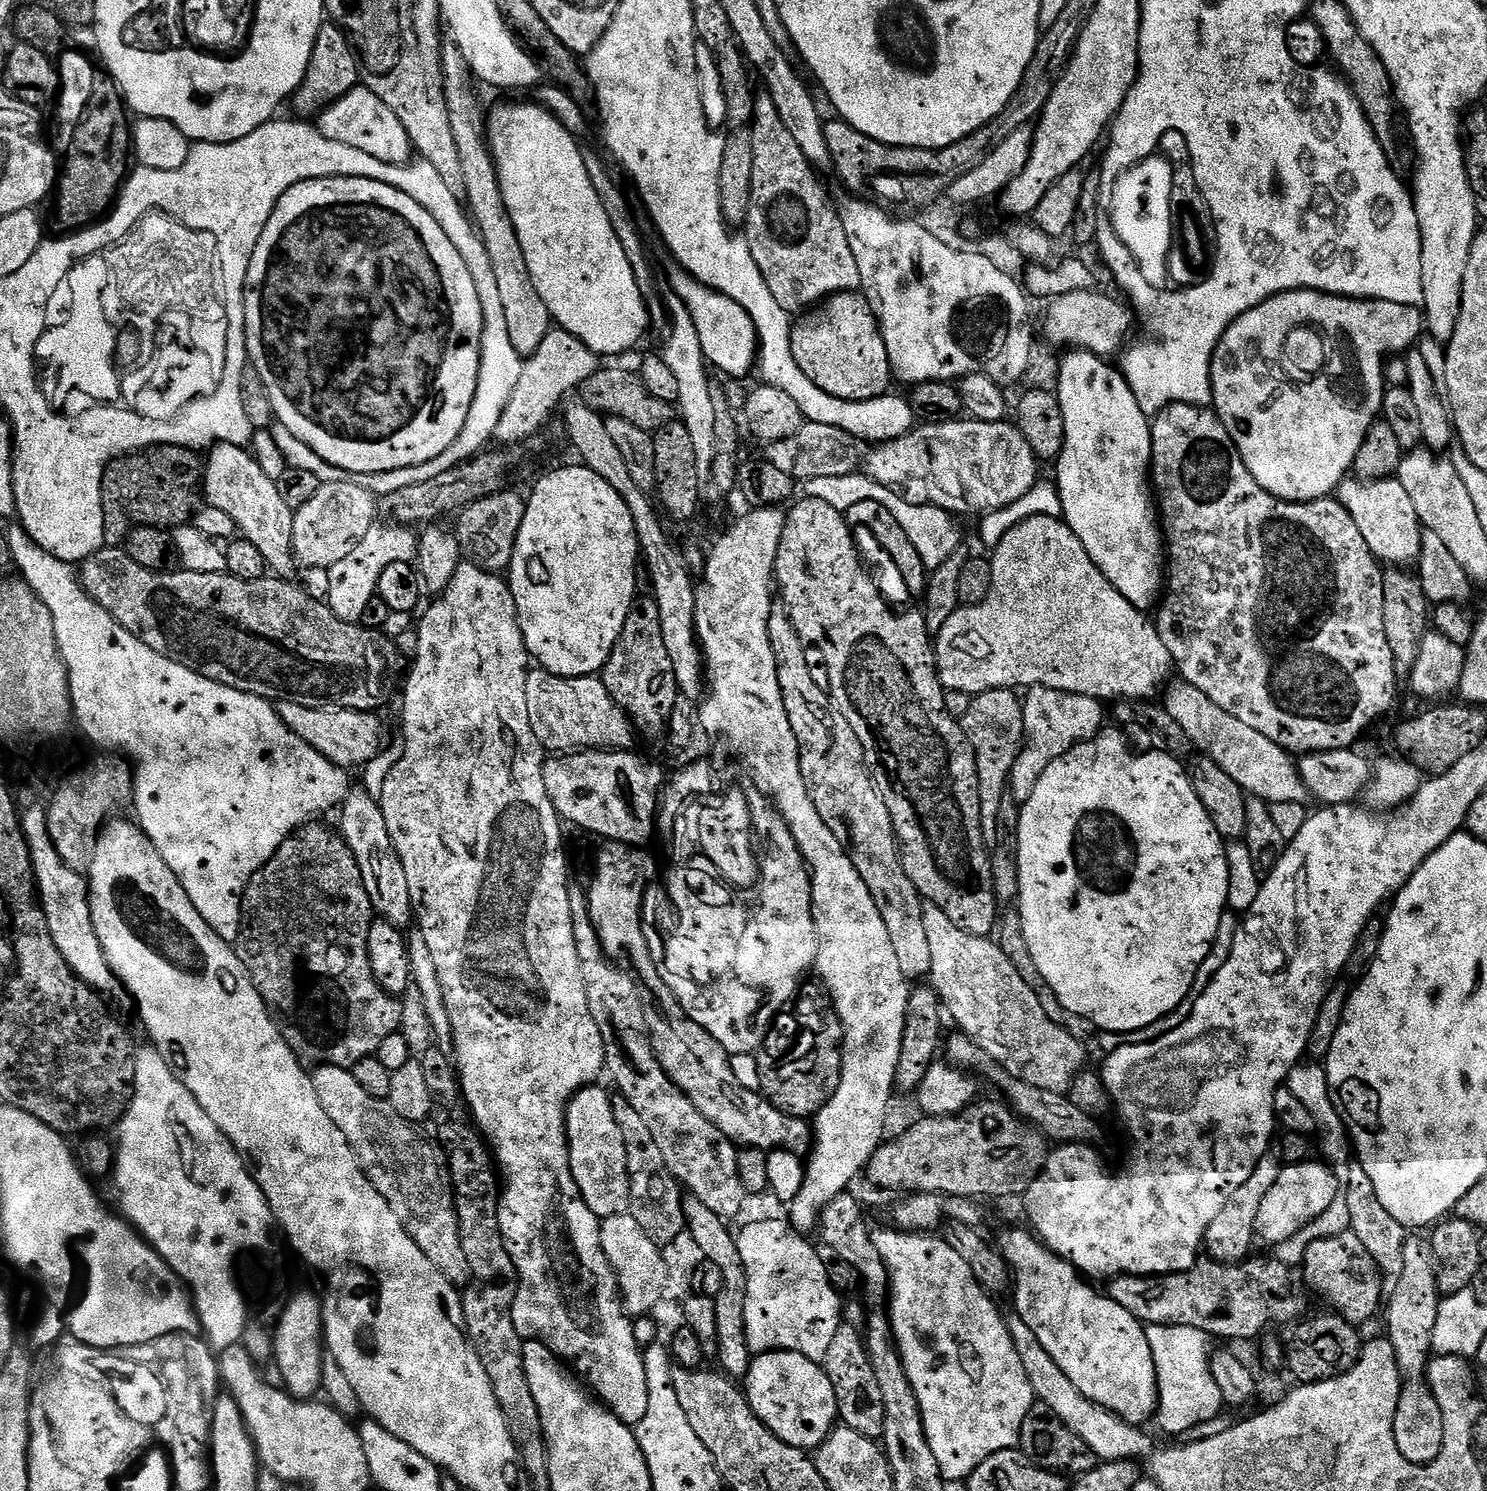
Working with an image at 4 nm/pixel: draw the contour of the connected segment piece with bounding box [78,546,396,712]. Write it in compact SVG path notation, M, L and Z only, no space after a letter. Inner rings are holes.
M105 546L100 551L95 552L89 560L85 560L79 565L78 579L91 600L98 602L98 606L102 606L102 610L110 613L123 628L130 630L130 634L134 634L134 638L146 642L146 646L150 646L150 650L154 650L154 654L162 654L162 658L170 658L170 662L178 662L214 682L225 684L234 690L249 692L269 702L289 700L290 702L298 702L298 706L331 709L349 708L359 712L370 712L379 709L380 688L387 686L388 679L392 676L392 659L396 656L395 646L383 644L380 641L381 633L379 631L363 627L351 620L338 618L323 599L315 600L306 589L292 584L296 582L288 578L243 580L222 572L202 574L201 572L187 570L176 571L155 572L154 570L146 570L146 566L138 566L138 562L134 562L134 558L130 558L130 554L123 547Z

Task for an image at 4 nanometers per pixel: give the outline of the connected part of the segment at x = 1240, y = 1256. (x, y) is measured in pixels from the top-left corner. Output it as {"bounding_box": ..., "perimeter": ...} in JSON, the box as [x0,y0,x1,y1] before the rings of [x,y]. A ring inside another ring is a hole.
{"bounding_box":[1202,1155,1281,1264],"perimeter":[[[1279,1155],[1264,1156],[1258,1162],[1258,1166],[1254,1166],[1254,1174],[1250,1174],[1250,1178],[1246,1178],[1246,1182],[1242,1182],[1242,1186],[1238,1186],[1234,1194],[1230,1194],[1226,1206],[1222,1206],[1221,1212],[1215,1216],[1214,1222],[1210,1222],[1204,1235],[1202,1248],[1207,1259],[1217,1260],[1223,1264],[1239,1264],[1241,1260],[1249,1259],[1251,1252],[1248,1251],[1256,1240],[1258,1209],[1262,1206],[1262,1198],[1266,1198],[1266,1193],[1270,1191],[1270,1186],[1278,1182],[1281,1167]]]}

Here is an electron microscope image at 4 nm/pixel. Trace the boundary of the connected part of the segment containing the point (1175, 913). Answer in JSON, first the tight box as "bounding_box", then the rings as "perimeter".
{"bounding_box":[1014,731,1231,1033],"perimeter":[[[1101,731],[1100,735],[1093,736],[1091,740],[1075,744],[1069,752],[1062,754],[1062,758],[1050,762],[1042,778],[1038,778],[1034,794],[1030,795],[1030,800],[1020,809],[1014,843],[1020,875],[1018,924],[1023,929],[1032,955],[1035,956],[1038,974],[1058,996],[1062,1007],[1078,1018],[1088,1019],[1101,1033],[1137,1032],[1143,1028],[1151,1028],[1154,1022],[1177,1011],[1181,1007],[1180,1003],[1187,998],[1188,992],[1193,991],[1196,972],[1211,953],[1219,923],[1228,908],[1231,876],[1226,841],[1218,834],[1210,814],[1206,814],[1206,806],[1202,806],[1185,765],[1167,751],[1135,756],[1118,733],[1108,731]]]}

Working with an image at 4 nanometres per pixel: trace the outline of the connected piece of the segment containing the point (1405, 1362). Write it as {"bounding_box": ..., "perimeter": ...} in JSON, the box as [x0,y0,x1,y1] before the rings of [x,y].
{"bounding_box":[1383,1234,1444,1464],"perimeter":[[[1412,1234],[1407,1237],[1402,1249],[1401,1278],[1394,1292],[1387,1295],[1383,1316],[1388,1323],[1386,1339],[1394,1346],[1402,1377],[1398,1410],[1394,1414],[1394,1442],[1412,1464],[1429,1464],[1442,1450],[1444,1441],[1442,1410],[1438,1410],[1438,1402],[1426,1379],[1428,1362],[1433,1355],[1434,1322],[1438,1322],[1442,1294],[1436,1285],[1436,1259],[1432,1254],[1431,1243],[1420,1236],[1423,1235]]]}

